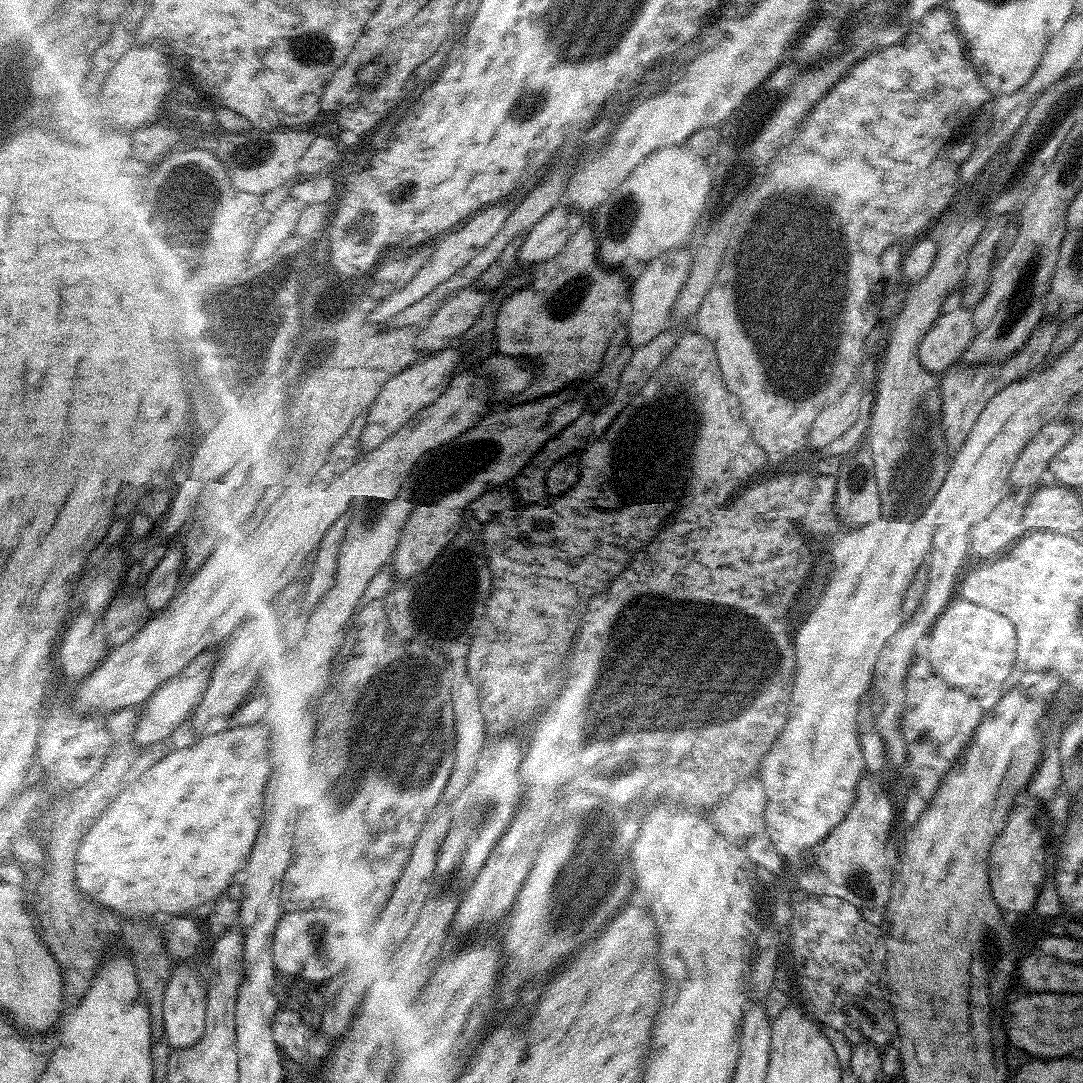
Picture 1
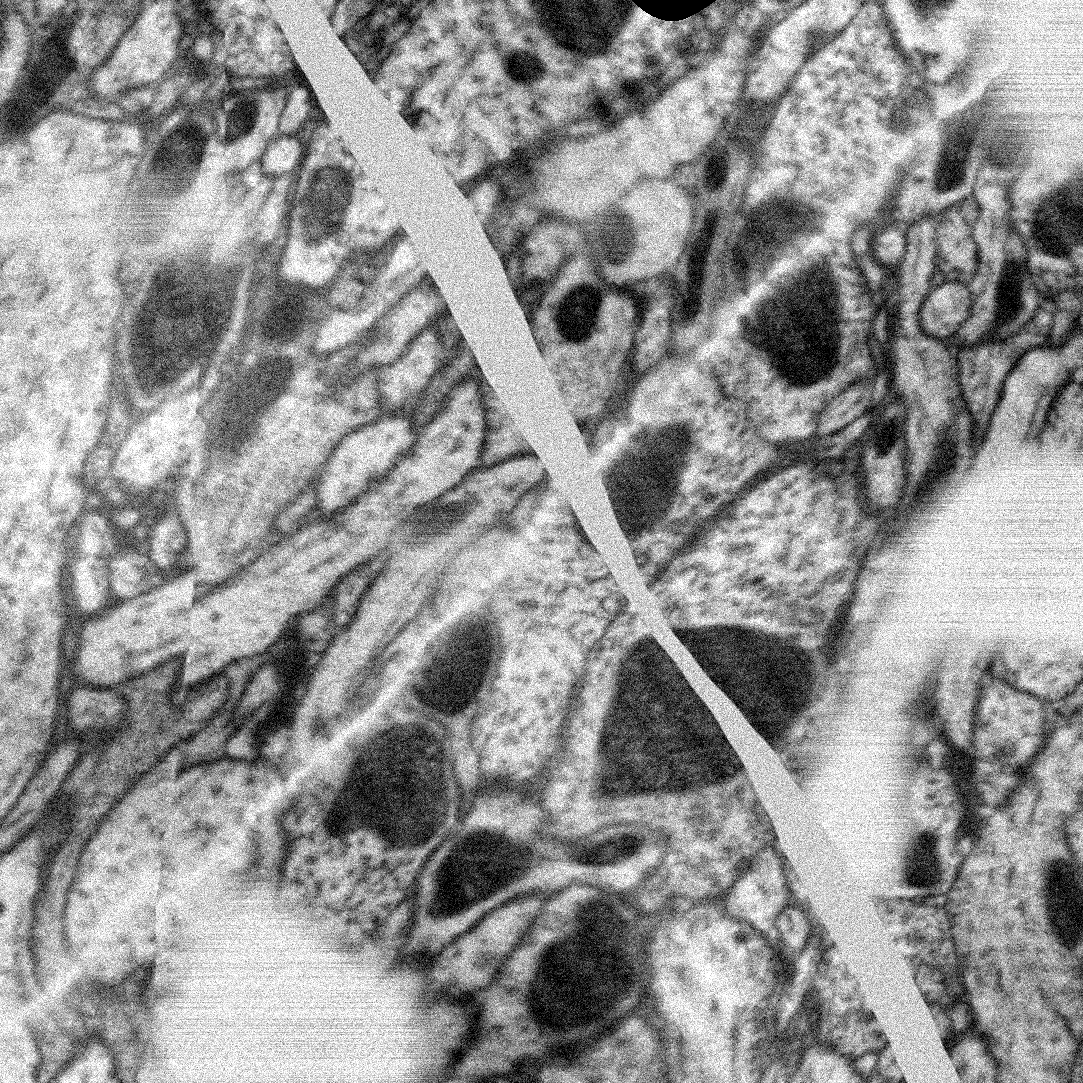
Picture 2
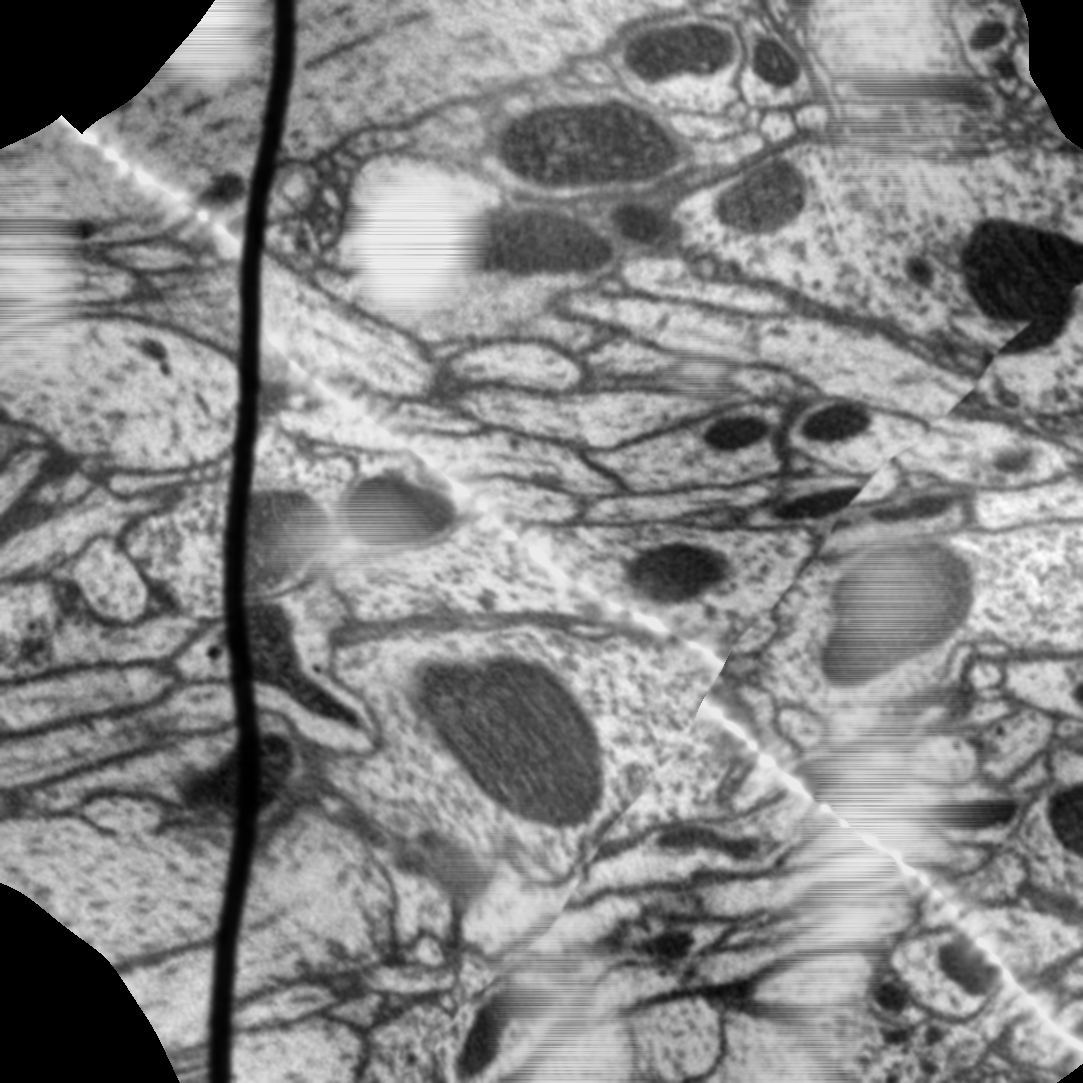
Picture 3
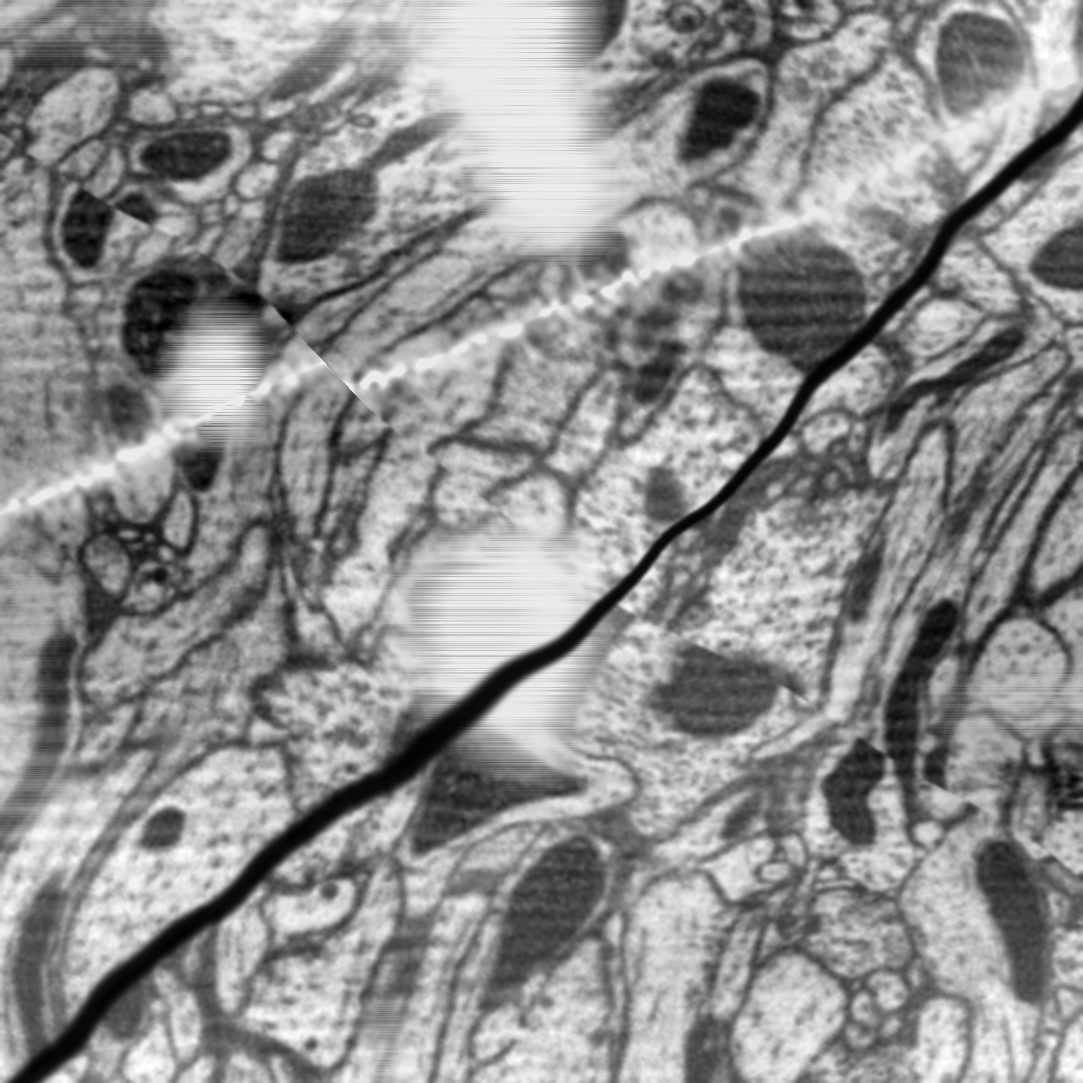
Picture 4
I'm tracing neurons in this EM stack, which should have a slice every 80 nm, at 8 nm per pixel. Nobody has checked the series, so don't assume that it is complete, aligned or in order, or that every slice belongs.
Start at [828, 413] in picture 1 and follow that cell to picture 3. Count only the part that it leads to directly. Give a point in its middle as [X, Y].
[809, 731]

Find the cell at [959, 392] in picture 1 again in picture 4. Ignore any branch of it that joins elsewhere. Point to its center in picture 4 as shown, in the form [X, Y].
[982, 420]

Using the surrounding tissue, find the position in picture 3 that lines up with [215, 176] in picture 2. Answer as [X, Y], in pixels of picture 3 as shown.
[723, 96]

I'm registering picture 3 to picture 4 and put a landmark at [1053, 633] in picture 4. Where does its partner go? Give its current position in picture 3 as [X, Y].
[723, 1045]

